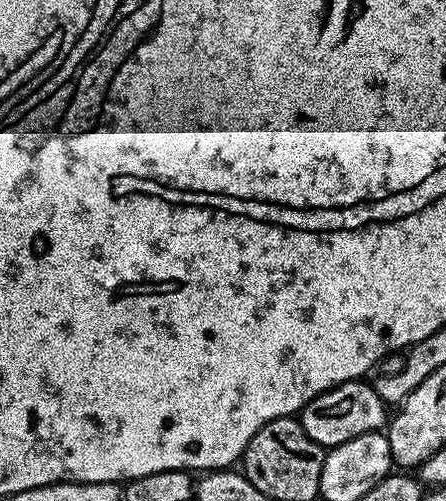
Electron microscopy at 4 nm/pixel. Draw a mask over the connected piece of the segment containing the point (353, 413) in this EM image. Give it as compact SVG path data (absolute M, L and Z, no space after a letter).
M363 379L351 380L324 392L318 398L311 400L307 406L298 413L302 430L314 438L325 450L337 448L342 442L350 442L350 438L358 438L367 432L379 432L385 427L384 399L376 392L371 383Z

